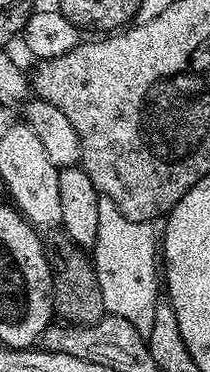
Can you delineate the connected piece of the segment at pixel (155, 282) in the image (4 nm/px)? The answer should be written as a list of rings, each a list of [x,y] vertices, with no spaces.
[[[99,196],[98,230],[92,250],[96,279],[100,279],[100,295],[107,314],[128,319],[136,331],[147,335],[155,322],[160,300],[160,237],[154,234],[154,225],[148,221],[128,219],[112,199]]]

